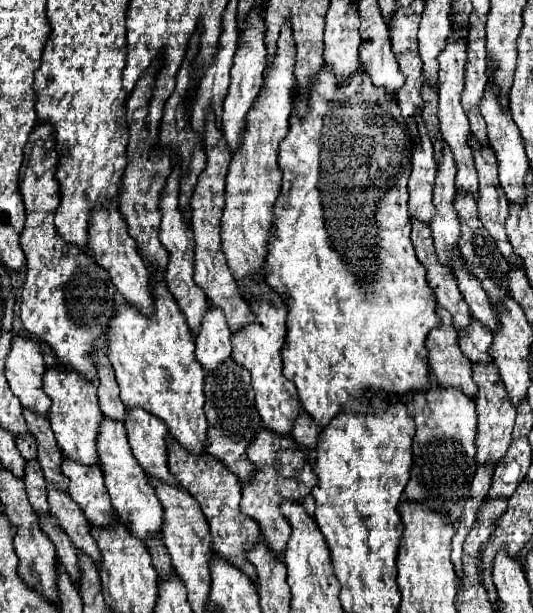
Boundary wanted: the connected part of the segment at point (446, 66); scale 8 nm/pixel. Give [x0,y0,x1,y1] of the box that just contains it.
[438,23,478,195]

